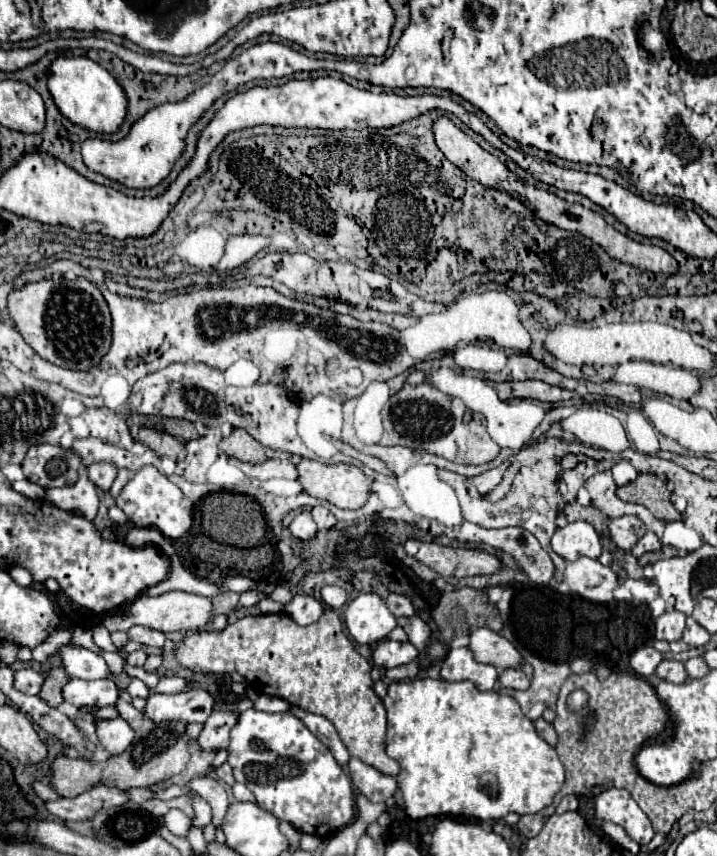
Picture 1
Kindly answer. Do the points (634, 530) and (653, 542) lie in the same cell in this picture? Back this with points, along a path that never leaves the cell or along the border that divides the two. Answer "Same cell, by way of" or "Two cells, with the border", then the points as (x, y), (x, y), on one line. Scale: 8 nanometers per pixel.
Two cells, with the border (630, 552), (647, 531)

